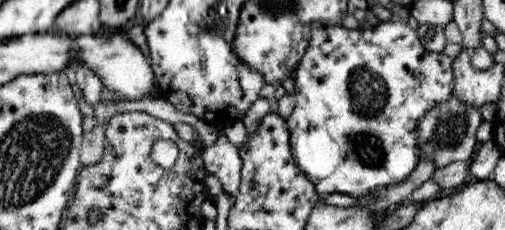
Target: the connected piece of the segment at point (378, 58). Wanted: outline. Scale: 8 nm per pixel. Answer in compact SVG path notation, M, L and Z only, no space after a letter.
M401 19L381 22L379 26L370 29L347 29L340 25L312 29L311 42L307 52L303 54L303 58L294 72L295 108L291 116L286 119L291 134L291 150L295 164L308 176L308 179L315 185L316 191L321 194L330 195L339 192L339 194L348 194L358 198L367 196L371 190L375 190L379 186L391 186L391 184L399 184L399 182L407 180L418 165L418 159L421 156L417 134L419 118L423 118L439 102L445 102L453 96L454 82L453 59L444 53L427 50L419 39L417 29L413 29Z

